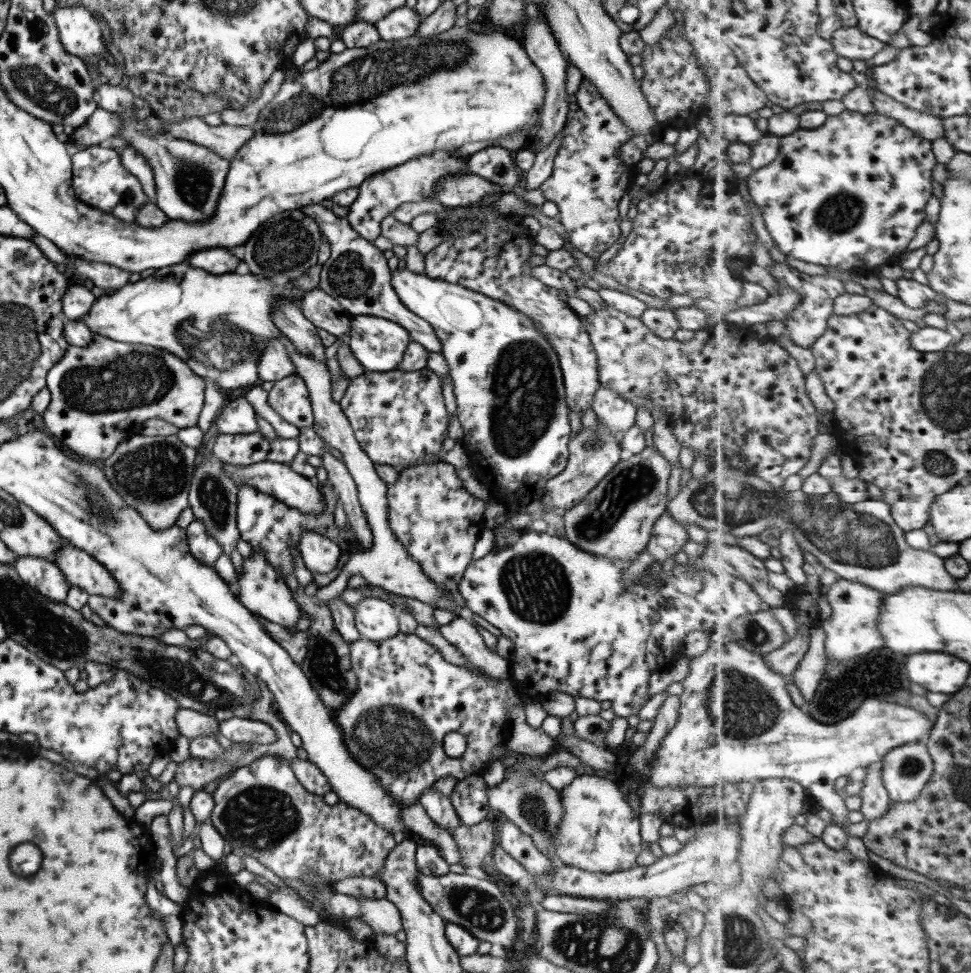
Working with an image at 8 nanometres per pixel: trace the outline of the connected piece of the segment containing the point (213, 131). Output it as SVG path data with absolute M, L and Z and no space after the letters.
M186 118L182 122L170 124L162 119L162 126L176 139L189 140L190 142L205 146L213 153L229 161L237 150L252 138L254 128L229 126L208 126L202 118Z

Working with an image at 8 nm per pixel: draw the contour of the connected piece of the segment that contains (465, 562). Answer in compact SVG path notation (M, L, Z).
M440 461L440 464L422 464L412 466L400 471L398 480L388 485L388 519L394 537L403 544L412 560L420 562L423 573L436 582L452 599L464 607L462 596L458 592L459 582L462 580L466 567L473 561L472 552L479 535L485 527L484 501L470 495L464 488L462 479L456 476L458 470Z

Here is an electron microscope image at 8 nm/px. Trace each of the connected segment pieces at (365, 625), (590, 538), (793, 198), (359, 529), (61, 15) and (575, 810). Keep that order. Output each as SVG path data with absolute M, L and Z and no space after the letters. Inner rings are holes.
M369 597L360 600L353 608L355 625L362 639L383 641L400 632L394 605Z
M646 446L642 452L632 456L629 460L620 461L615 468L612 468L612 472L600 480L600 483L586 496L586 499L582 500L582 503L564 511L562 524L564 524L565 539L584 552L615 560L615 564L620 569L627 568L630 562L634 562L645 550L652 538L652 528L656 520L667 508L668 479L672 468L656 447Z
M846 109L838 116L830 116L828 122L818 129L801 129L794 134L782 137L782 150L778 158L766 166L755 171L747 170L741 177L749 196L763 212L766 226L779 248L788 256L794 256L800 261L823 265L826 268L838 267L847 272L872 272L876 267L895 262L896 256L912 244L918 236L920 227L927 221L926 206L934 198L934 168L941 164L935 153L933 141L924 138L897 119L875 113L862 114Z
M325 444L325 453L322 456L323 467L328 472L328 480L333 488L340 493L340 502L347 516L347 525L352 527L360 551L370 550L372 543L372 530L366 522L364 511L358 500L355 480L349 474L342 460L337 460L330 453L331 446Z
M54 8L59 40L68 54L78 58L110 58L100 22L86 8Z
M585 770L578 772L576 778L572 780L570 788L564 788L560 794L564 816L553 838L555 854L557 854L559 862L588 872L603 872L604 874L627 871L637 865L638 855L643 852L639 815L634 813L622 795L616 779L612 781L603 779L593 774L592 770Z

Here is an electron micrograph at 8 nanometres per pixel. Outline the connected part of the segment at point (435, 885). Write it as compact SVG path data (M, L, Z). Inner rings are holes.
M451 871L444 876L426 876L420 873L417 878L420 894L427 900L432 910L445 922L452 922L465 928L470 935L481 942L500 944L507 951L514 945L518 927L515 907L504 897L494 881L478 879L474 876Z

